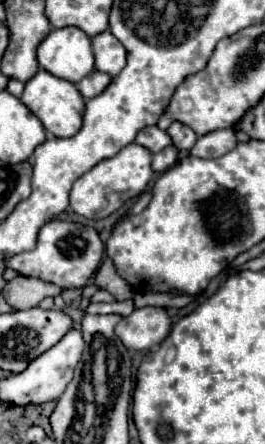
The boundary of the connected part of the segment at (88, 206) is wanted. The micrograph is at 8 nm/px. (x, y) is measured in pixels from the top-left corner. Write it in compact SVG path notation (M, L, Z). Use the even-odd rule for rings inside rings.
M129 143L115 157L103 159L89 173L85 173L83 177L79 177L73 183L73 189L71 189L71 209L77 215L83 215L87 219L109 217L111 213L121 209L129 199L139 197L147 189L149 181L153 179L151 157L153 157L151 151L145 149L143 145Z

